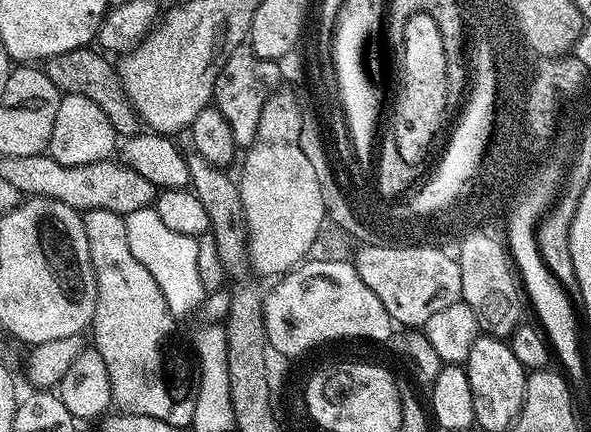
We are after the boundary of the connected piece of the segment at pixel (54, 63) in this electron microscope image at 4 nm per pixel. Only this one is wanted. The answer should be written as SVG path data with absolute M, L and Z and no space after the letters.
M81 48L56 54L47 59L46 73L53 84L64 94L81 94L86 96L86 100L94 100L94 104L98 104L98 108L102 108L102 112L106 112L110 124L114 124L117 135L131 136L141 133L140 116L132 107L130 96L120 79L119 69L113 63L111 66L107 62L109 59L103 53L93 50L92 48Z

